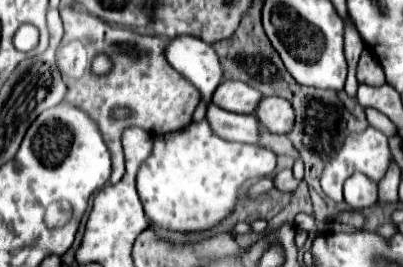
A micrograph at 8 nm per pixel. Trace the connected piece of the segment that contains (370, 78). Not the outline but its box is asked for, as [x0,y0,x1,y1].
[356,49,386,85]

